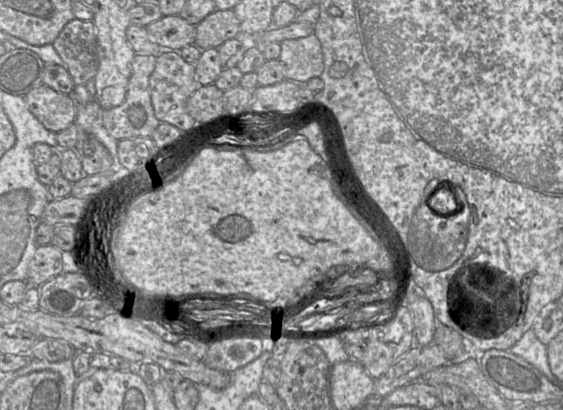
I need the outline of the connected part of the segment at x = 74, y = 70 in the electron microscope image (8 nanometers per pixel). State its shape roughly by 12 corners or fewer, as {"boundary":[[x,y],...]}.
{"boundary":[[73,19],[52,45],[75,86],[98,69],[93,21]]}

